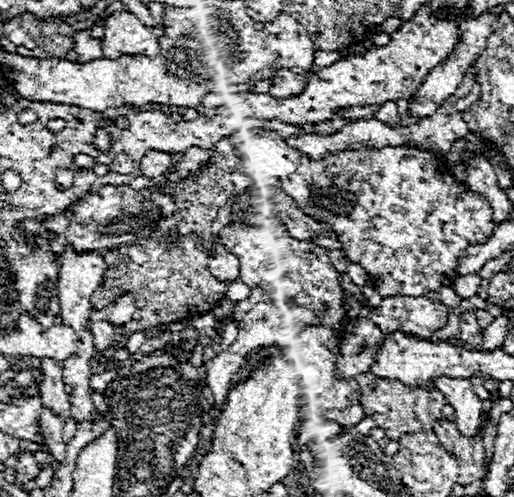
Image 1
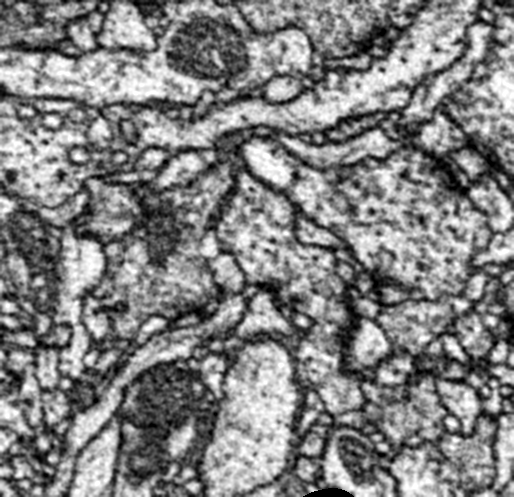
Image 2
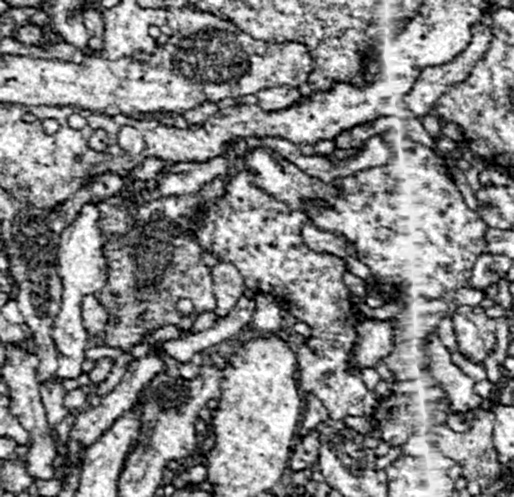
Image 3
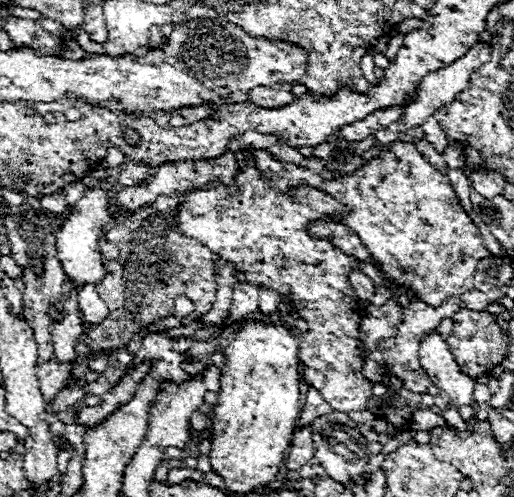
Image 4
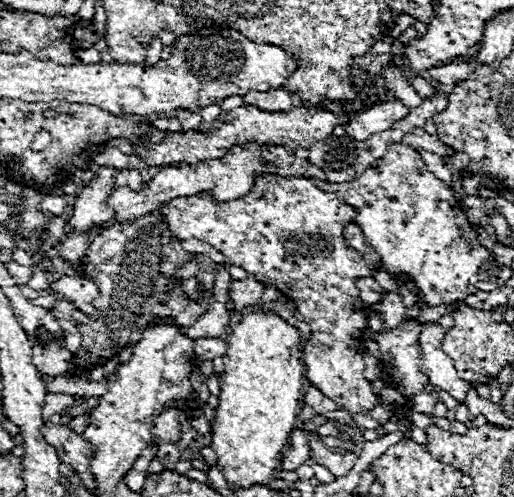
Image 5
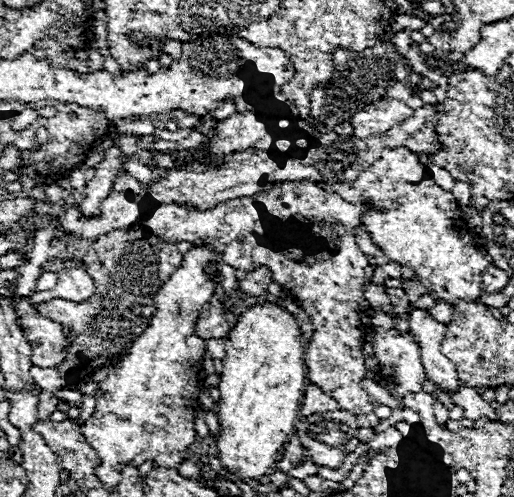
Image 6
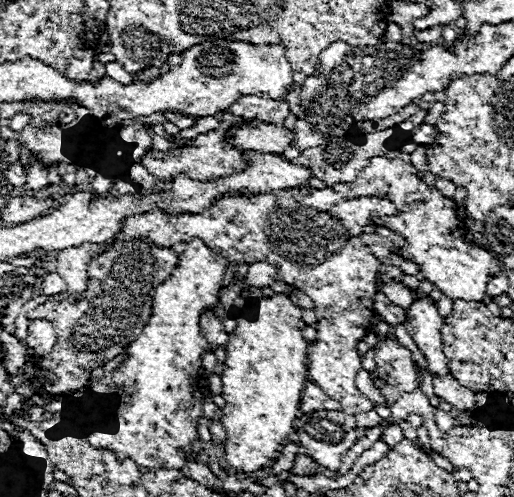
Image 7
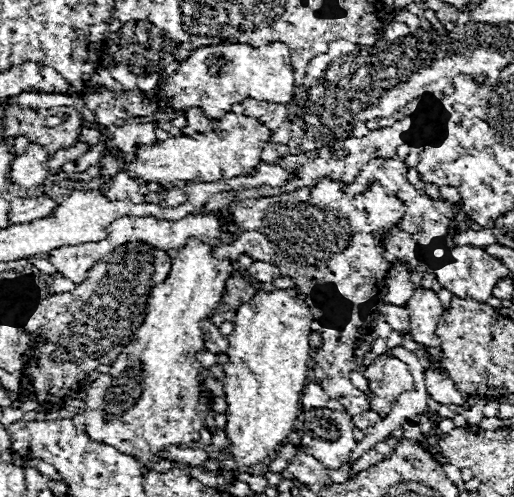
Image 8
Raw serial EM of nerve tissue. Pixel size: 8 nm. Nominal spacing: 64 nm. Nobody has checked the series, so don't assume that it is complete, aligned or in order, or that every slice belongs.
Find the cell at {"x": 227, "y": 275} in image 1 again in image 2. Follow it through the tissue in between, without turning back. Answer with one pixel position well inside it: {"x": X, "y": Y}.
{"x": 231, "y": 280}

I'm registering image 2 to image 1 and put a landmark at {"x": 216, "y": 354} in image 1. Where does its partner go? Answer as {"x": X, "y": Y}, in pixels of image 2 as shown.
{"x": 214, "y": 348}

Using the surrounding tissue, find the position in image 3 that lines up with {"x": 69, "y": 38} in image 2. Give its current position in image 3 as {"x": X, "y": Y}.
{"x": 69, "y": 44}

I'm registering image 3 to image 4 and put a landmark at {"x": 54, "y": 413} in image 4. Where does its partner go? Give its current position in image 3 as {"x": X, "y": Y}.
{"x": 54, "y": 419}

